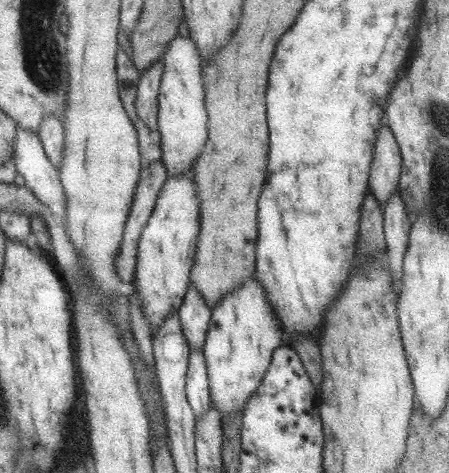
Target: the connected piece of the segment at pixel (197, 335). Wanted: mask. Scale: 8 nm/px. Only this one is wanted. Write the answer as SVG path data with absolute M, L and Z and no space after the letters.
M192 285L188 287L183 303L178 309L178 316L190 349L203 349L212 310Z

